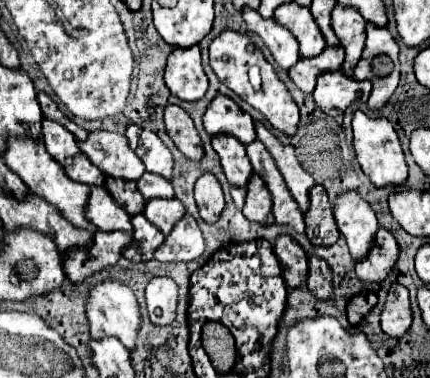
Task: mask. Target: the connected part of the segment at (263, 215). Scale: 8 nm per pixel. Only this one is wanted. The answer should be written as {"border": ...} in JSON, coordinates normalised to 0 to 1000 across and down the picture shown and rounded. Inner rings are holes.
{"border":[[[584,463],[584,479],[574,484],[574,526],[570,526],[565,569],[579,585],[607,590],[607,595],[635,590],[635,574],[630,574],[630,511],[626,511],[616,479],[602,463]]]}

